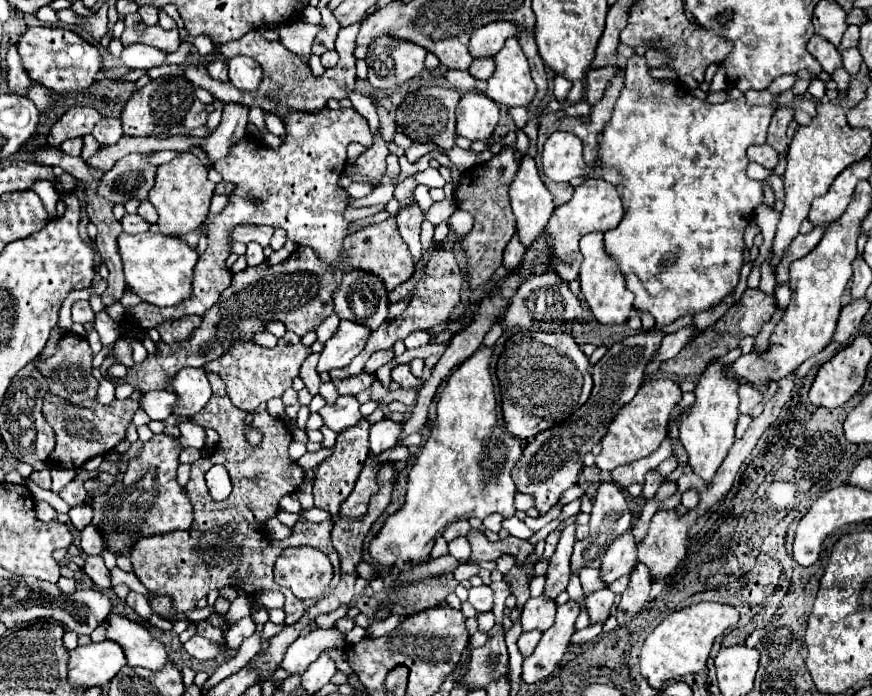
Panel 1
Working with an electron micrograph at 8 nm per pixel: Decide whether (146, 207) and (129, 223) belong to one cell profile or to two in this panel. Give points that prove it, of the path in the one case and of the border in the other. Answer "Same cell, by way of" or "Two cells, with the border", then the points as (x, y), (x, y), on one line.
Two cells, with the border (137, 213), (139, 214), (139, 216), (141, 216), (141, 218), (144, 218), (153, 227)

